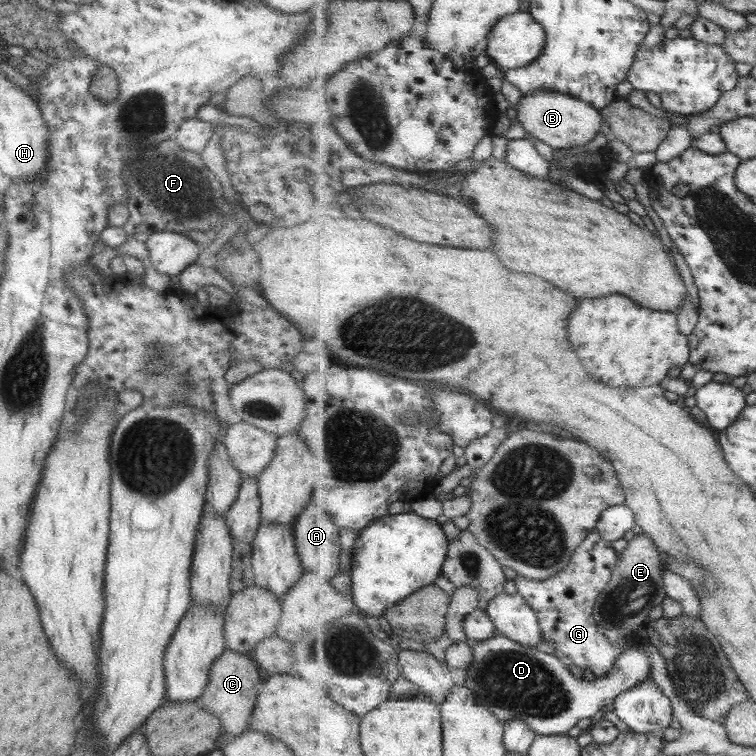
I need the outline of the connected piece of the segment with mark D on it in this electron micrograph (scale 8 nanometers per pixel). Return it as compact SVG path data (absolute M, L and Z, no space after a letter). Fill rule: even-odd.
M501 634L487 640L467 641L473 646L475 661L467 670L465 682L479 696L479 704L494 712L503 723L525 720L537 735L543 736L567 735L579 720L598 718L609 704L614 704L617 696L650 678L652 671L645 648L649 639L624 650L608 676L589 682L572 674L557 656L526 647Z

